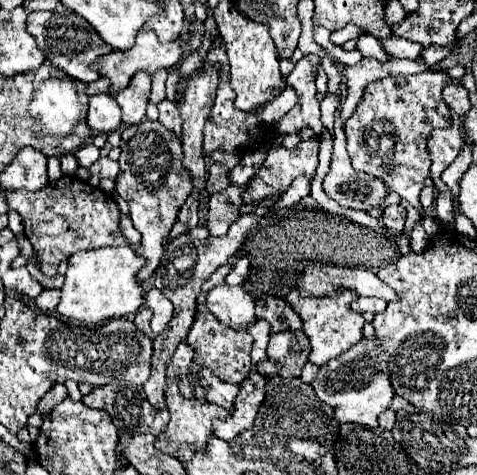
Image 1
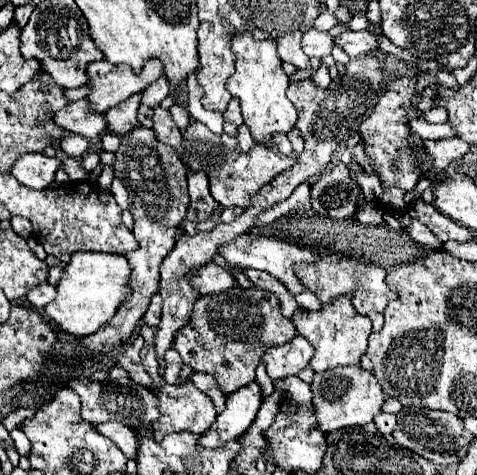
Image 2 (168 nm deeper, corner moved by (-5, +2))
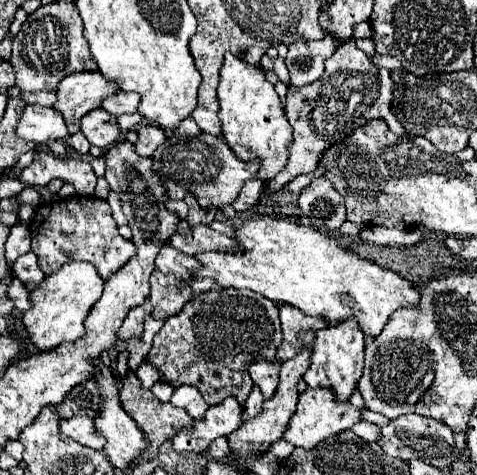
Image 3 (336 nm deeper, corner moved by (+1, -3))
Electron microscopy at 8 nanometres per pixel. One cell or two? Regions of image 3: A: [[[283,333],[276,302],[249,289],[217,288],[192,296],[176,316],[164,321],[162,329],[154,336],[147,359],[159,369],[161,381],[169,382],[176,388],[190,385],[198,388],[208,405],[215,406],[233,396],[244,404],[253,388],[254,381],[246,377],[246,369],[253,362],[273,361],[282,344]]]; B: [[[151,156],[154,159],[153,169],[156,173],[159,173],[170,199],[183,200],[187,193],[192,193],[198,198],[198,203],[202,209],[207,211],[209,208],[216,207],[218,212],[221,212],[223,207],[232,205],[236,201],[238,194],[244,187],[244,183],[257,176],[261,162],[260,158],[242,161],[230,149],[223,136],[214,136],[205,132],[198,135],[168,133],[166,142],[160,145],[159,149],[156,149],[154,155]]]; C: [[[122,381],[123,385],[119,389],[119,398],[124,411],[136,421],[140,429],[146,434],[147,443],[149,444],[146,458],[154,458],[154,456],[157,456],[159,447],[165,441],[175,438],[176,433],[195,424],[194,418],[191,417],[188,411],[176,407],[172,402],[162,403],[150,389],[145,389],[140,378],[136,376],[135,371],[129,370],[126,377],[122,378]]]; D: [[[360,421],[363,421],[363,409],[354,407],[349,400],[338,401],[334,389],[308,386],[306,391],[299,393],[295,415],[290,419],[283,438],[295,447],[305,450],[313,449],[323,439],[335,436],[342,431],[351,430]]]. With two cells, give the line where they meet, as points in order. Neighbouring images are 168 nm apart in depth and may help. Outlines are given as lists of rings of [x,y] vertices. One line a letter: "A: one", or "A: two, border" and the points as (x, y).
A: one
B: one
C: one
D: one

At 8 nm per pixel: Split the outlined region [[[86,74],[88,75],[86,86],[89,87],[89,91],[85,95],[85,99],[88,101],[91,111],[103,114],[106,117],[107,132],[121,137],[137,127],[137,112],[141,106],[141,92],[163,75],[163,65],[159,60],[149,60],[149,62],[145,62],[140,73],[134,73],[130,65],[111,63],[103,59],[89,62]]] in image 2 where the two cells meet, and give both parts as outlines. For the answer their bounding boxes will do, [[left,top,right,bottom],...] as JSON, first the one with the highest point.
[[85,59,163,114],[103,93,141,137]]

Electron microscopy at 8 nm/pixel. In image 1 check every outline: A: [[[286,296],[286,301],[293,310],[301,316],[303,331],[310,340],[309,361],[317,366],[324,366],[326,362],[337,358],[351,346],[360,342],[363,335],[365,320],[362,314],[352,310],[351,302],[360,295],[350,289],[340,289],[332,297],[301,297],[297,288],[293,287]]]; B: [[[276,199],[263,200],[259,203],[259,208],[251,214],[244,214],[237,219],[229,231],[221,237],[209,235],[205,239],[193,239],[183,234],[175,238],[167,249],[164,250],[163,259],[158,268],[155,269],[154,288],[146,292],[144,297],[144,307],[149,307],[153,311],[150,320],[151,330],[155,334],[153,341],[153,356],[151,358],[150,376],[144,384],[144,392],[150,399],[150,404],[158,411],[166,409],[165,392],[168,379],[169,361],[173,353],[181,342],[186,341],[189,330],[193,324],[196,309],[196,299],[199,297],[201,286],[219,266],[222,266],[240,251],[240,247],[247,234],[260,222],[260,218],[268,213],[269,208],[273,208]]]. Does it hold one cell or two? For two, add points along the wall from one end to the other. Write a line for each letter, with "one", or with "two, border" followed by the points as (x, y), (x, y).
A: one
B: two, border (155, 287), (173, 306), (173, 317), (155, 337)

